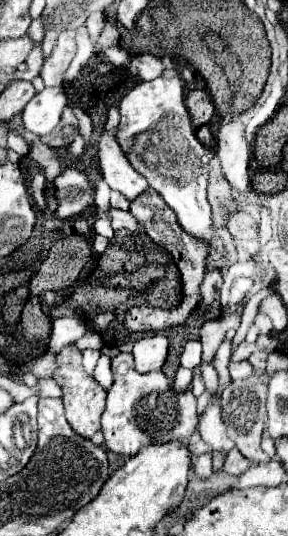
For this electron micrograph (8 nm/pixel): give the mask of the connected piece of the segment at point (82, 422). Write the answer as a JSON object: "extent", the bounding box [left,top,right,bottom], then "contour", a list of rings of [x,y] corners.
{"extent":[53,343,107,439],"contour":[[[73,343],[65,345],[57,353],[57,373],[53,373],[53,379],[57,381],[57,385],[63,391],[63,405],[65,405],[65,413],[67,413],[69,425],[81,437],[91,439],[93,433],[101,429],[101,423],[99,421],[101,421],[101,413],[105,409],[107,391],[91,375],[85,373],[85,369],[81,365],[81,351]]]}

